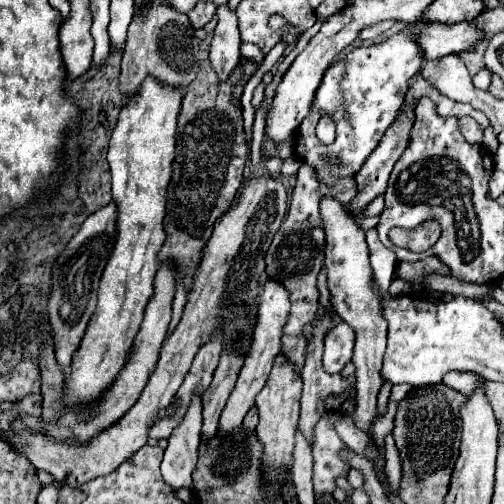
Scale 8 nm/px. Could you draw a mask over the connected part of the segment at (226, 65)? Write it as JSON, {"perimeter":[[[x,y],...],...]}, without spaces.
{"perimeter":[[[218,6],[218,24],[210,44],[210,60],[216,68],[220,80],[228,78],[228,72],[236,68],[234,64],[240,62],[240,34],[238,34],[238,18],[228,6]]]}

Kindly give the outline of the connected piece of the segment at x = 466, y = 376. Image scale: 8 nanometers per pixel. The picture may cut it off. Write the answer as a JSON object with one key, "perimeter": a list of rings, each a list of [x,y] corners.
{"perimeter":[[[448,372],[442,382],[468,396],[478,386],[478,376],[474,372]]]}

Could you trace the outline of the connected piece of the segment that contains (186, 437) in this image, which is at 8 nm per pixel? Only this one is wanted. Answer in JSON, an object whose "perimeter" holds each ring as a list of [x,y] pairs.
{"perimeter":[[[194,398],[184,422],[168,438],[168,448],[162,460],[162,478],[174,490],[188,488],[194,494],[192,472],[196,468],[198,446],[200,446],[200,424],[202,424],[202,402]]]}

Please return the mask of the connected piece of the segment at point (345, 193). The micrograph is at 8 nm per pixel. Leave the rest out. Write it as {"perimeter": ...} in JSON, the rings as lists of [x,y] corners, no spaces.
{"perimeter":[[[302,164],[298,170],[298,182],[292,194],[292,202],[290,202],[290,210],[288,210],[288,218],[284,220],[284,224],[280,226],[280,230],[276,232],[272,246],[268,248],[266,254],[266,274],[278,282],[282,282],[286,286],[286,290],[290,292],[290,302],[292,302],[292,310],[288,316],[288,324],[284,326],[284,334],[302,334],[306,324],[312,324],[316,320],[316,312],[318,312],[318,290],[316,290],[316,276],[322,268],[322,260],[324,260],[324,232],[322,232],[322,224],[320,224],[320,198],[322,196],[336,196],[336,200],[340,200],[342,204],[348,204],[356,198],[356,180],[354,178],[342,178],[336,180],[336,184],[328,186],[324,180],[320,180],[320,176],[316,174],[316,170],[312,170],[308,164]]]}

